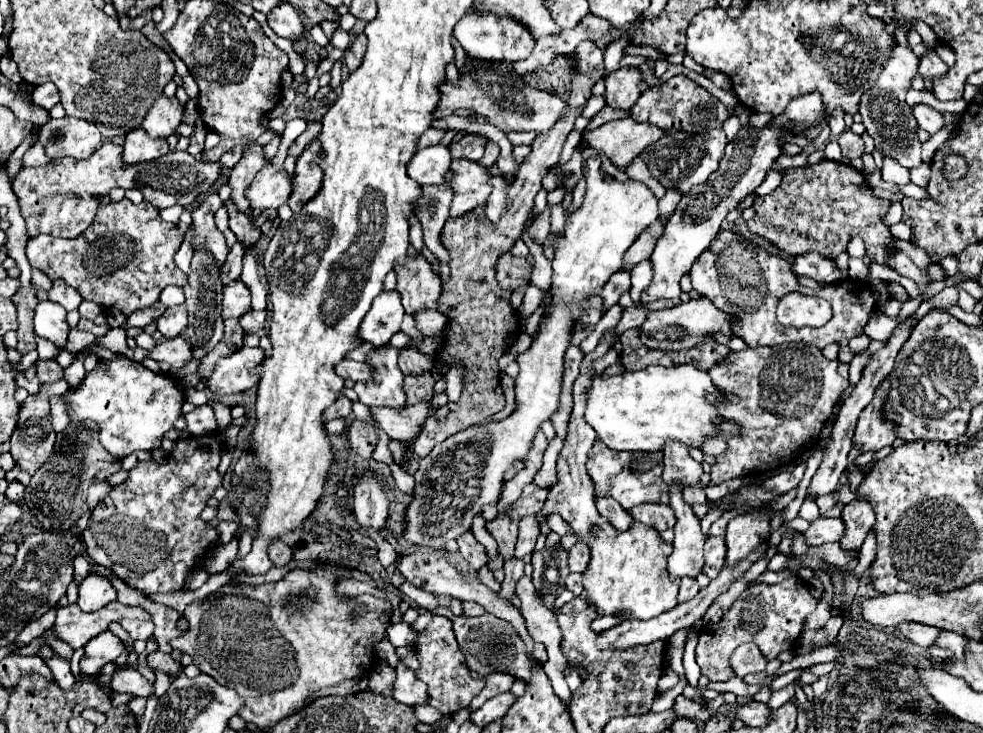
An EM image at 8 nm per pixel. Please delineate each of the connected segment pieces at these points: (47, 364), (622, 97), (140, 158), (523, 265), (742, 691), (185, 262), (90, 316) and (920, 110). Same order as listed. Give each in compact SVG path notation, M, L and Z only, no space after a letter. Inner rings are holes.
M37 361L37 377L41 383L55 383L63 379L63 369L57 361Z
M625 67L619 69L615 73L611 73L609 77L605 77L605 101L609 107L613 109L621 109L621 111L629 111L637 97L641 95L643 89L643 81L641 81L641 73L633 67Z
M133 129L133 133L125 135L123 145L123 161L125 163L143 163L153 161L169 153L167 139L161 137L149 137L145 129Z
M503 253L495 265L495 277L501 289L515 291L531 281L531 265L525 257L513 257L511 253Z
M734 675L726 682L709 682L706 688L707 691L714 690L715 693L732 692L736 696L754 696L762 686L746 684L742 678Z
M189 229L185 233L185 241L181 245L181 249L175 255L175 263L181 271L185 271L187 275L191 273L191 257L193 257L193 249L191 249L191 239L193 239L193 229Z
M83 300L78 307L78 312L81 318L93 321L99 314L103 312L103 309L92 301Z
M917 103L913 107L913 117L917 119L919 127L925 129L927 133L937 133L943 127L943 117L939 111L935 111L933 107L925 105L925 103Z

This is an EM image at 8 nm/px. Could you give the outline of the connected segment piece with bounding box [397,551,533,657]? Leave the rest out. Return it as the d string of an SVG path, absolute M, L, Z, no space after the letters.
M417 551L417 553L409 553L409 557L401 557L397 561L397 569L403 573L403 577L413 583L415 587L423 589L423 591L429 591L433 595L451 595L451 597L457 597L459 601L475 601L479 603L487 613L507 621L509 625L513 625L513 629L517 629L517 635L525 641L525 647L529 649L529 657L531 651L533 651L533 639L529 637L527 629L525 629L525 619L521 617L521 611L515 609L507 599L503 599L501 595L493 593L489 587L485 587L477 577L471 577L471 575L461 575L459 571L455 571L455 567L441 555L437 553L431 553L431 551Z

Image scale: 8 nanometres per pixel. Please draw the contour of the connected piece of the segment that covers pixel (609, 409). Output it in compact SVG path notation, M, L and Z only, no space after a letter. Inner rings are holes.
M651 365L615 377L593 373L583 417L595 429L597 439L613 451L659 451L667 439L685 443L693 449L701 447L703 439L709 435L723 439L739 437L739 427L735 423L721 423L719 427L711 423L717 419L717 407L705 399L705 391L721 401L721 393L713 387L709 373L693 365Z

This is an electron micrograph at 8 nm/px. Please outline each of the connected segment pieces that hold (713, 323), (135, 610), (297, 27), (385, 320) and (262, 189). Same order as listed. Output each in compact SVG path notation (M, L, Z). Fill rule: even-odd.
M701 297L701 299L691 299L689 303L681 303L677 307L669 307L669 309L661 309L661 311L649 311L645 323L639 327L639 337L643 341L645 347L649 349L691 349L701 341L711 341L707 335L709 333L725 333L731 337L731 323L729 323L729 315L725 315L723 311L719 311L709 299Z
M113 601L95 613L83 613L75 603L67 607L56 604L55 607L57 623L53 625L53 629L57 631L59 639L69 643L73 649L83 647L87 641L107 631L111 623L119 623L121 619L151 619L151 615L143 607L123 605L119 601Z
M279 3L267 13L267 25L279 35L291 41L297 41L303 31L303 23L299 13L289 3Z
M383 291L375 297L373 307L365 315L359 329L363 341L373 343L375 347L389 343L389 339L401 329L401 319L405 313L399 301L401 297L397 291Z
M269 161L269 165L257 173L251 187L247 189L247 199L251 207L277 209L287 203L291 189L293 175L289 175L285 167L277 167Z

